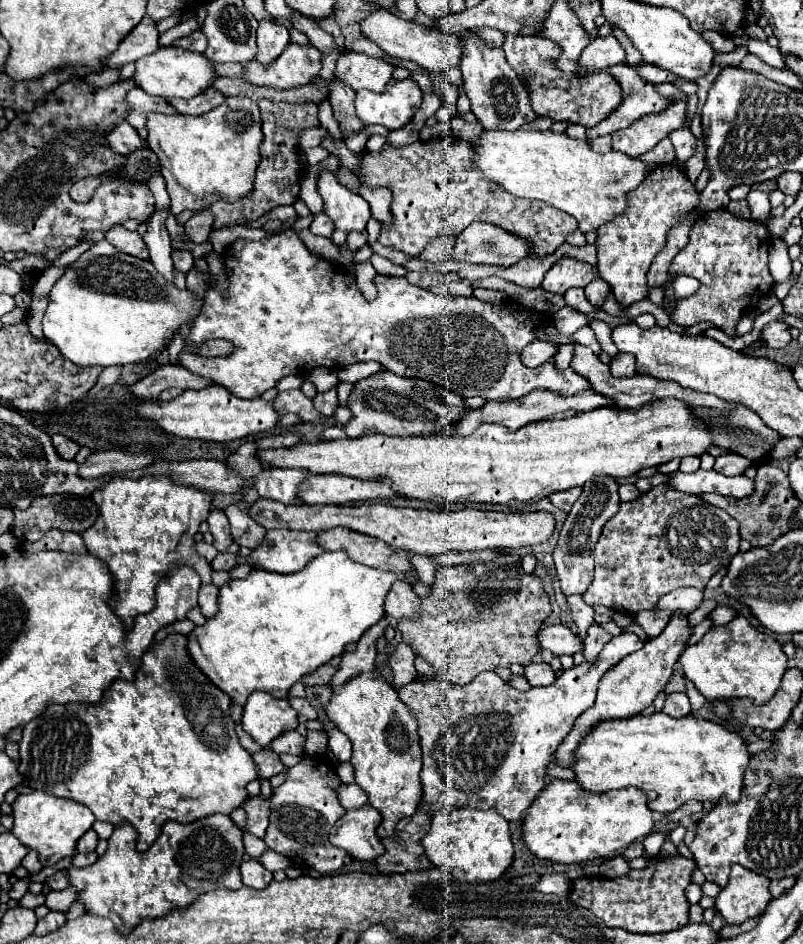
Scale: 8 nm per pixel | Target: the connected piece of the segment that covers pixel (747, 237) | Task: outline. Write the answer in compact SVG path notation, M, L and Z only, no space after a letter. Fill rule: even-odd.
M714 210L702 214L690 230L690 240L680 254L672 260L670 276L688 274L698 278L700 288L696 294L680 300L672 314L672 322L680 326L710 322L728 336L736 332L740 318L754 306L760 298L772 292L774 278L768 270L768 248L770 232L764 224L754 220L740 220L728 210Z

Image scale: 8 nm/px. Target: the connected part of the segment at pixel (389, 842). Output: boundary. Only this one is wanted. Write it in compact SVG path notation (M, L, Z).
M418 808L414 816L400 820L396 834L382 840L386 852L374 860L378 872L402 874L410 870L430 868L430 860L424 856L424 848L420 846L420 840L430 830L430 822L432 820L428 818L428 812L424 808Z

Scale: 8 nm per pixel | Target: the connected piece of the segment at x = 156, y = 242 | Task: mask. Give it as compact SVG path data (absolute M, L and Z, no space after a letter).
M154 212L152 218L148 218L148 230L144 234L144 242L150 250L150 262L158 270L160 276L164 276L168 282L174 282L174 266L172 266L172 248L170 248L170 234L164 226L168 212Z

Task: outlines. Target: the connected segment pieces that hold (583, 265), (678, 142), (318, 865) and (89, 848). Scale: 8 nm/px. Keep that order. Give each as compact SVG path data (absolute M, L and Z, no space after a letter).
M562 256L544 276L542 288L552 292L552 294L564 294L568 288L572 286L586 286L592 280L592 264L570 258L570 256Z
M680 128L680 130L674 130L670 136L668 136L676 148L676 160L678 162L686 162L688 158L692 158L696 154L696 138L694 134L690 132L690 128Z
M302 756L300 762L286 772L286 780L282 786L274 788L270 798L270 826L266 830L264 842L284 854L286 858L300 856L300 860L292 860L294 864L302 864L306 868L314 868L320 874L334 874L342 868L346 852L328 842L328 832L334 822L346 812L338 800L340 778L334 768L314 756Z
M88 830L76 844L76 852L94 852L98 844L98 834L94 830Z

